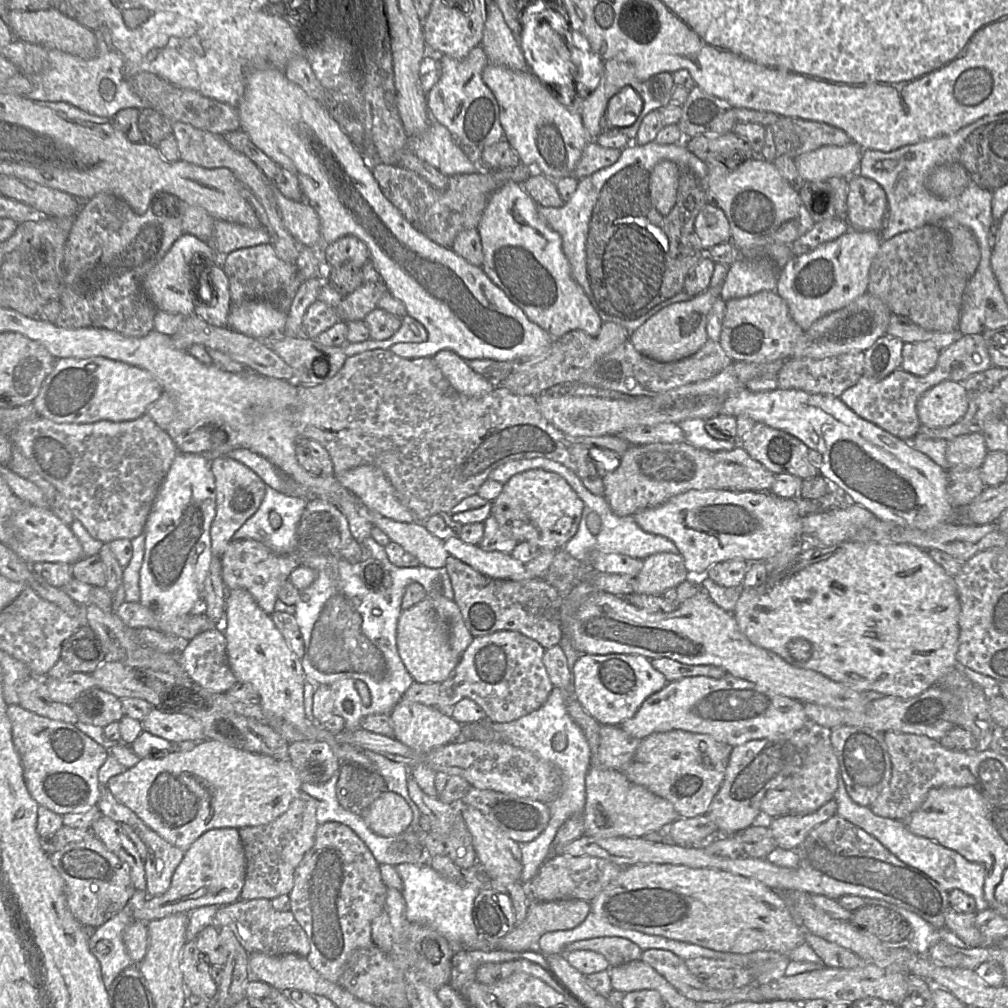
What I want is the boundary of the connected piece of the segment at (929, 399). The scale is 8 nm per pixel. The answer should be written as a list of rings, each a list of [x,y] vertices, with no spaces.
[[[944,381],[925,392],[917,402],[921,425],[944,428],[957,423],[969,408],[963,383]]]

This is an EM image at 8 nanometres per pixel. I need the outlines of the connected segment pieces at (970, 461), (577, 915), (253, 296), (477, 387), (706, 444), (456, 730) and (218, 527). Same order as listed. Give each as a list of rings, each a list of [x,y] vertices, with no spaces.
[[[982,432],[958,436],[948,442],[946,458],[950,469],[979,469],[988,450]]]
[[[529,898],[529,907],[526,918],[499,941],[497,948],[509,952],[529,953],[531,947],[537,947],[538,941],[542,935],[548,932],[570,930],[575,928],[584,922],[590,911],[590,902],[584,900],[542,902],[531,901]]]
[[[271,244],[241,248],[222,257],[221,267],[228,278],[231,307],[251,300],[292,301],[301,281],[295,264],[281,260]]]
[[[441,350],[432,357],[450,384],[468,397],[481,397],[494,389],[493,382],[474,372],[456,353]]]
[[[693,418],[678,423],[685,436],[685,442],[710,452],[729,451],[739,445],[738,441],[718,440],[711,437],[705,429],[705,420]]]
[[[400,700],[389,715],[394,726],[394,738],[422,753],[456,741],[462,731],[462,724],[450,716],[450,711],[443,712],[417,702]]]
[[[216,457],[210,463],[215,477],[216,515],[210,529],[212,555],[222,557],[234,533],[258,510],[267,485],[250,468],[228,457]]]

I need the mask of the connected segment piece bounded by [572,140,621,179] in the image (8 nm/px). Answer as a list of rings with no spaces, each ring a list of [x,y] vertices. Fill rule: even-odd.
[[[590,140],[583,150],[583,153],[572,173],[577,179],[582,179],[592,173],[609,167],[620,157],[621,150],[613,148],[604,148]]]

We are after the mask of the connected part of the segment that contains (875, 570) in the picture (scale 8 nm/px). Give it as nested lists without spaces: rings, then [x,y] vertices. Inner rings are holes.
[[[846,541],[829,547],[804,547],[784,570],[769,573],[767,580],[755,588],[741,589],[732,612],[741,632],[754,645],[774,652],[790,665],[816,671],[857,692],[875,691],[887,697],[912,698],[937,685],[950,669],[958,667],[956,654],[959,639],[960,602],[954,577],[937,564],[928,551],[909,544],[862,543]]]

